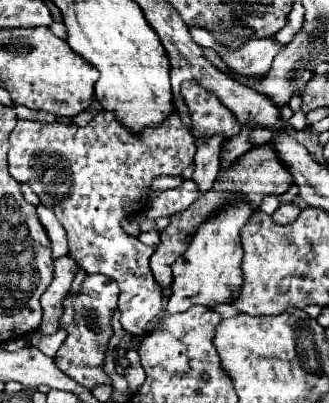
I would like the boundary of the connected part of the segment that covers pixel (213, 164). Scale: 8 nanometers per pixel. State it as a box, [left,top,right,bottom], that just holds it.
[193,135,223,195]

